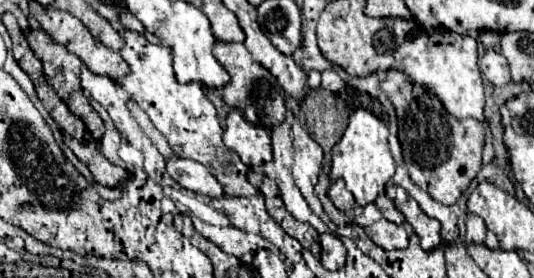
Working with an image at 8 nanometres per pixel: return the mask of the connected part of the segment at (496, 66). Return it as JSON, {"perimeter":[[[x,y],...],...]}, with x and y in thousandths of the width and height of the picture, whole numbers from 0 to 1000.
{"perimeter":[[[925,180],[910,187],[910,194],[899,209],[895,237],[899,237],[903,273],[906,273],[910,288],[918,288],[925,309],[944,309],[944,302],[959,295],[959,281],[955,281],[955,245],[951,245],[948,209],[944,209],[940,194],[925,187]]]}

